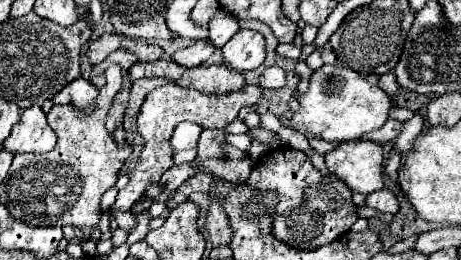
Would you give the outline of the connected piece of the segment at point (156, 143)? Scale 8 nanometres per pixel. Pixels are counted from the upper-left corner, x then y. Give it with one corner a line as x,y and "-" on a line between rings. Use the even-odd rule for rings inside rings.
175,83
157,87
155,91
151,91
137,117
137,131
145,139
145,145
135,169
129,173
127,187
117,193
115,205
109,209
109,217
115,219
117,211
129,211
131,205
143,195
145,187
149,183
157,183
161,175
173,165
173,151
169,147
169,137
181,121
193,121
205,129
225,129
233,119
237,119
237,113
241,107
259,105
261,99
263,99
263,89
255,85
247,85
245,89
229,93
229,95
205,95
197,89
185,89

